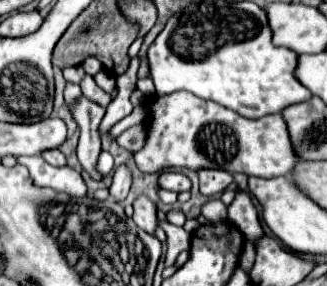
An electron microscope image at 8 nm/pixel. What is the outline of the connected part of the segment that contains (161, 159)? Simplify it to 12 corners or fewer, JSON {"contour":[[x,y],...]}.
{"contour":[[187,91],[145,101],[143,173],[289,177],[281,113],[247,119]]}

